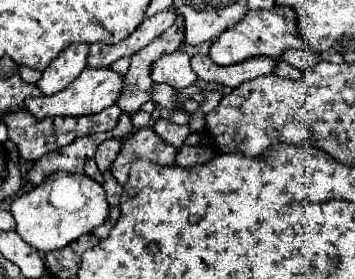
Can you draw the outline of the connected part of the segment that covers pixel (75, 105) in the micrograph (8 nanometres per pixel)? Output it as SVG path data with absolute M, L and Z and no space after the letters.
M87 67L65 91L59 91L53 97L45 97L45 95L31 97L31 99L25 101L25 109L29 109L37 119L55 117L55 115L61 115L61 117L95 115L95 113L117 103L117 99L121 97L121 91L123 91L123 83L125 83L125 77L117 71L113 71L111 67L97 67L97 69Z

